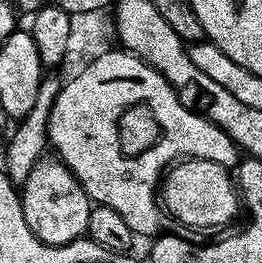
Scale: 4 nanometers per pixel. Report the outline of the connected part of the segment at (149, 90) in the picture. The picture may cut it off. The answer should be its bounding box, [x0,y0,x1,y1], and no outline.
[49,49,240,237]

